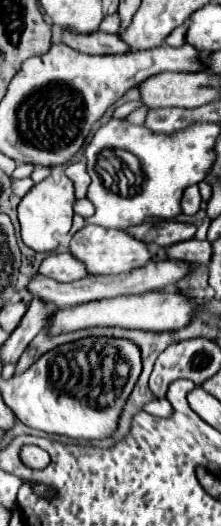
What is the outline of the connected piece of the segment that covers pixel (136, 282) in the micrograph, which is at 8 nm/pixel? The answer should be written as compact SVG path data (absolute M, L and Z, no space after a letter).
M164 260L164 262L150 262L144 268L136 268L128 274L118 274L118 276L86 276L82 280L70 282L70 284L60 284L54 282L50 278L44 278L40 274L36 274L30 282L28 282L28 290L42 298L44 302L56 306L56 308L72 308L72 306L80 306L86 302L94 302L94 300L104 300L104 298L118 298L118 296L128 296L128 294L146 294L158 288L164 288L168 284L176 284L180 278L184 278L188 274L192 266L182 264L182 262L174 262L174 260Z

